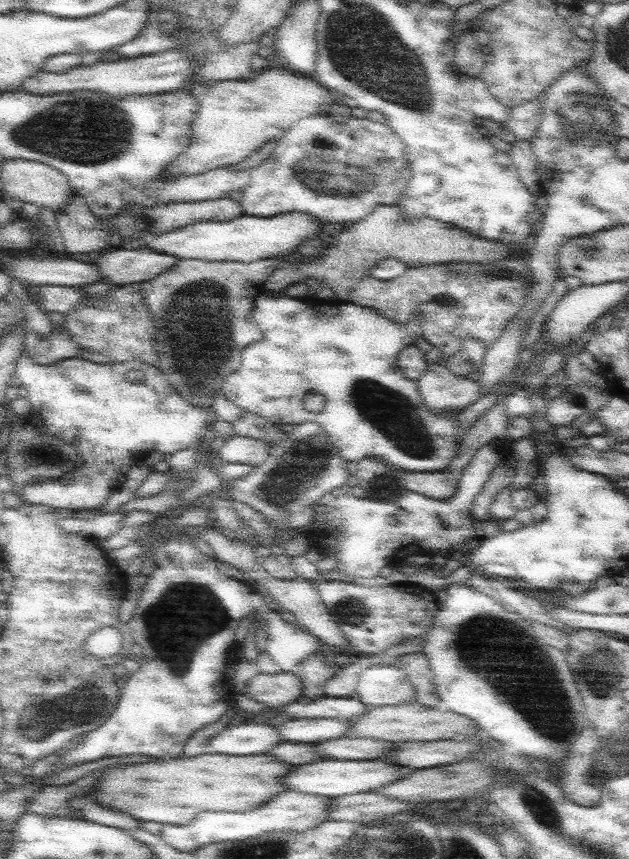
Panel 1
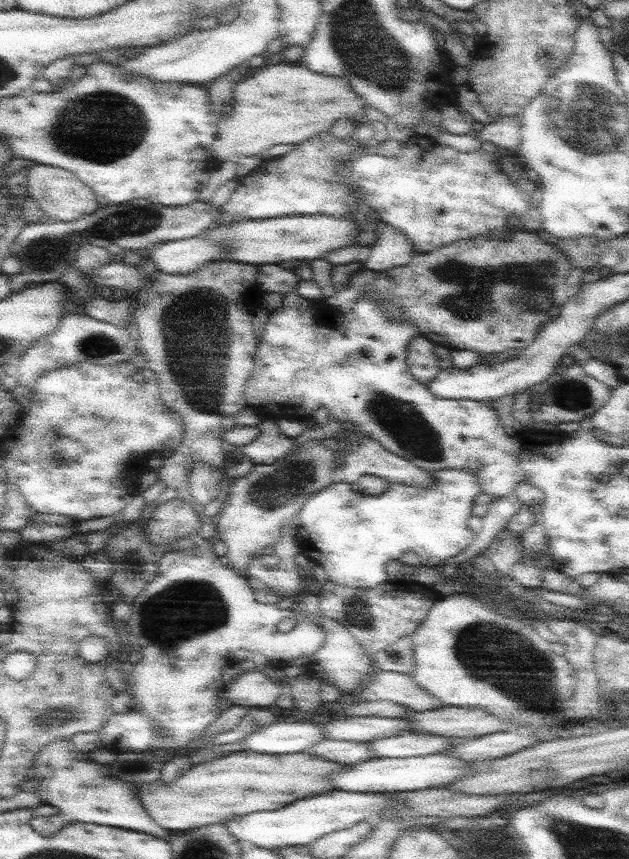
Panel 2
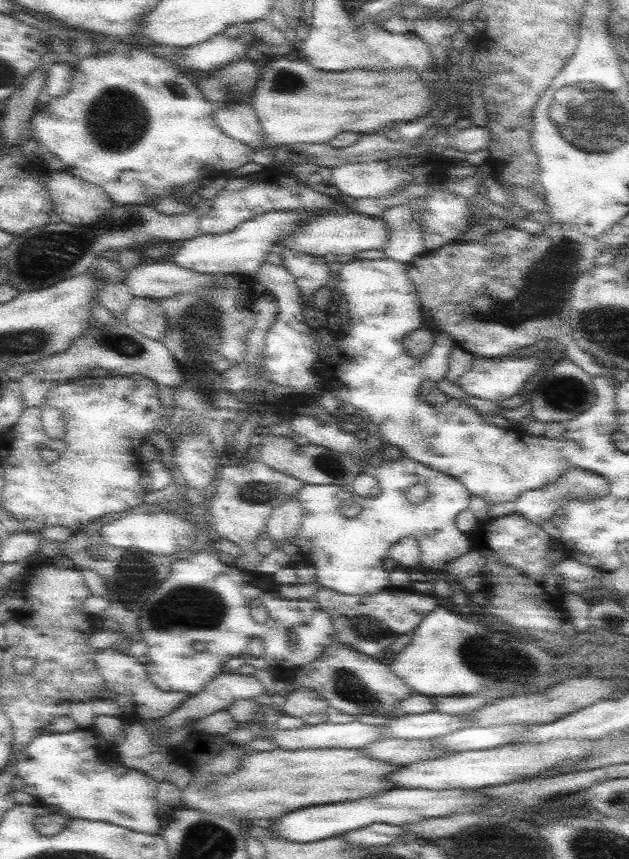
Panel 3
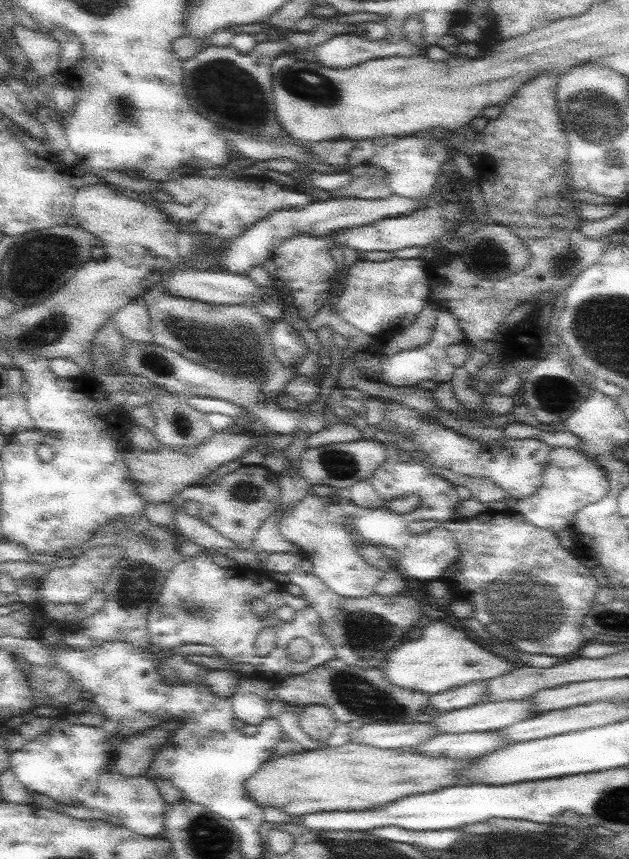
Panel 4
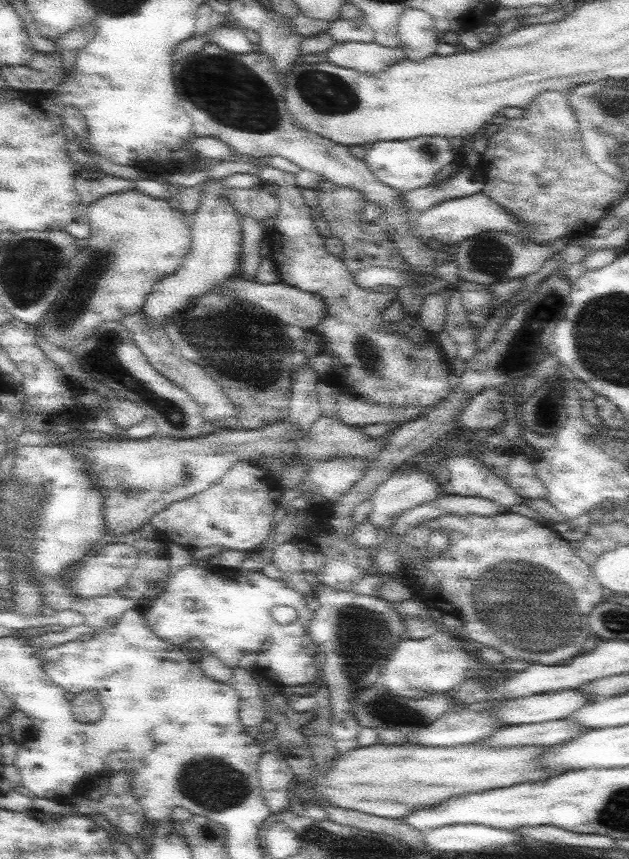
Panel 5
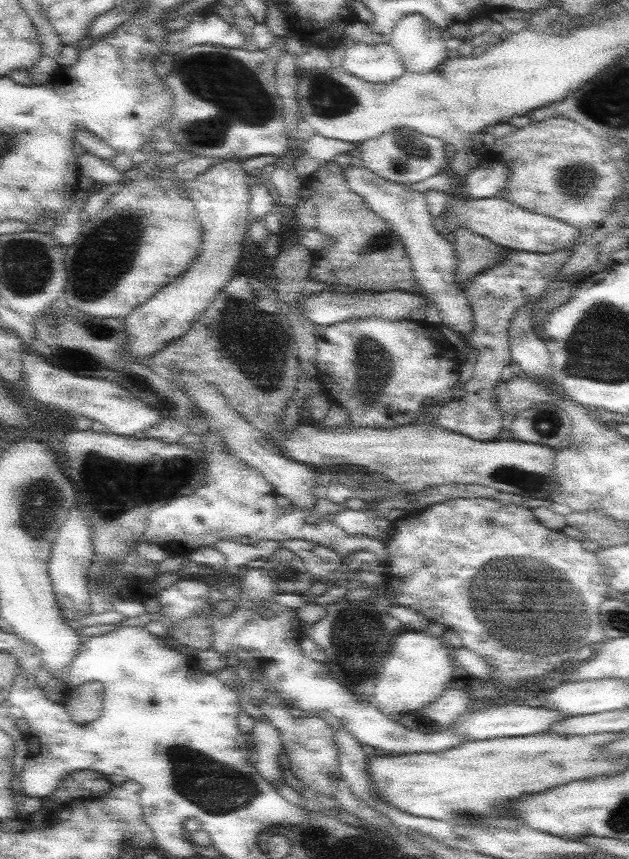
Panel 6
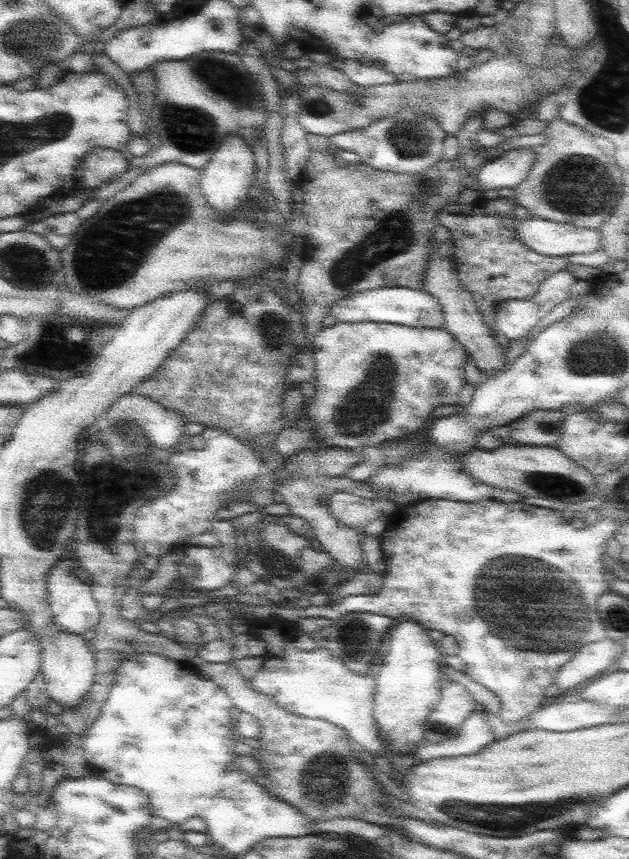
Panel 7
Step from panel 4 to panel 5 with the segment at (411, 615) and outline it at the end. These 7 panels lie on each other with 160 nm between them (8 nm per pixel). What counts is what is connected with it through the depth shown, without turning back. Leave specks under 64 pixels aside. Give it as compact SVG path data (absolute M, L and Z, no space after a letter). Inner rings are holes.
M322 584L321 588L313 588L314 596L314 618L309 624L310 643L316 645L320 652L325 654L325 667L323 668L322 680L329 689L331 698L331 734L335 742L337 754L346 754L354 750L359 743L358 734L360 728L358 719L353 713L353 696L357 694L359 688L367 688L371 684L376 684L381 677L385 662L392 656L397 645L403 639L402 632L406 630L406 623L402 620L397 611L396 603L388 602L379 596L355 594L354 592L344 592L336 590Z

